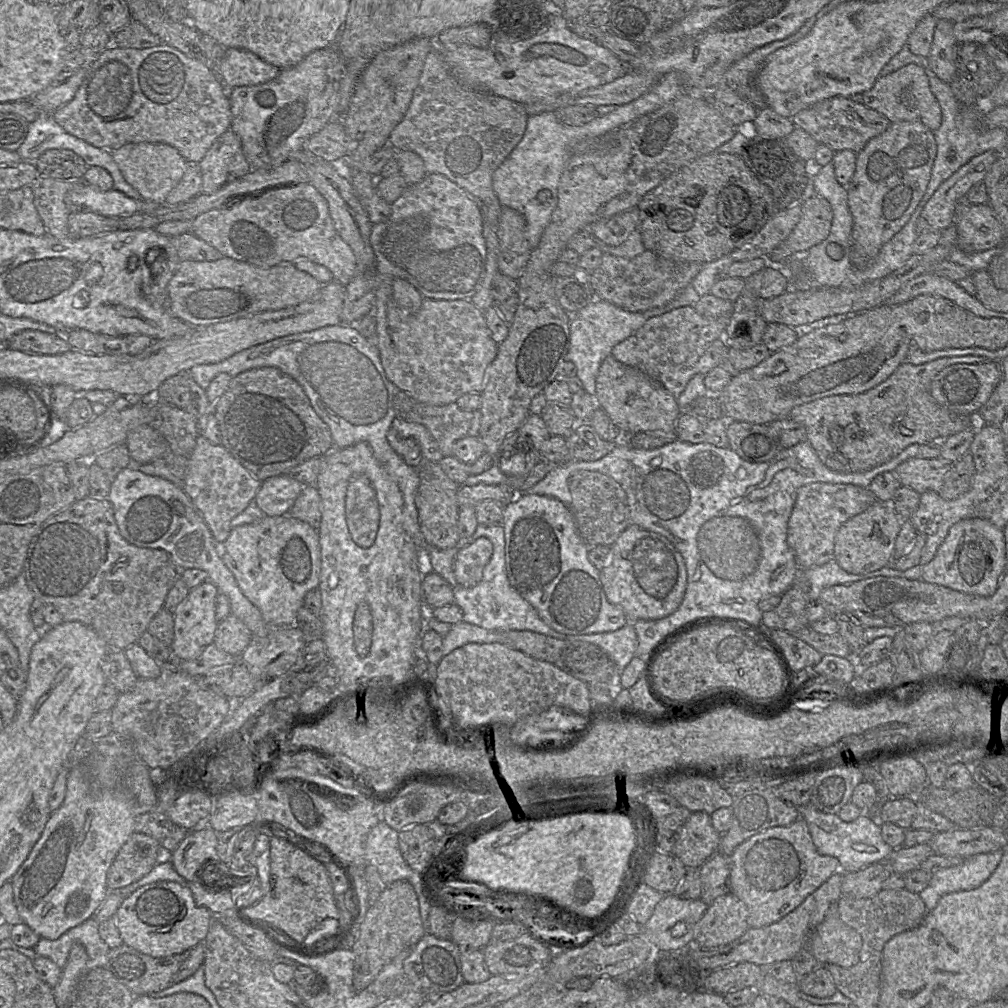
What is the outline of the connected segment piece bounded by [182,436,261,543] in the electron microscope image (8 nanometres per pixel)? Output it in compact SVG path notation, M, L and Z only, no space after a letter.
M199 436L187 459L182 489L200 512L214 540L223 543L232 529L231 520L254 500L260 484L222 445L213 445Z

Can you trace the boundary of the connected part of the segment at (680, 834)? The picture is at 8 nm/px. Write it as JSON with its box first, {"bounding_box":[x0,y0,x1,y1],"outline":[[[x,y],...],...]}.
{"bounding_box":[673,811,721,869],"outline":[[[704,811],[691,812],[687,821],[675,831],[673,856],[687,869],[698,869],[717,850],[721,834],[713,827],[710,815]]]}

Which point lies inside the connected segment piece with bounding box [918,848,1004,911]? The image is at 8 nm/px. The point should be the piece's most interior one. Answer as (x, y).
(975, 869)

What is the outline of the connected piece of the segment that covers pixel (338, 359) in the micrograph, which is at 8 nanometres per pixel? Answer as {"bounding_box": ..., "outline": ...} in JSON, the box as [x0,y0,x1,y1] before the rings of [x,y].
{"bounding_box":[189,324,433,576],"outline":[[[338,324],[324,326],[316,330],[291,334],[257,344],[239,351],[218,363],[196,365],[189,370],[189,374],[199,387],[205,390],[219,373],[227,373],[231,377],[234,377],[244,371],[261,367],[278,368],[300,384],[312,408],[328,426],[334,449],[347,448],[360,442],[366,442],[370,446],[376,460],[395,481],[401,492],[405,530],[419,551],[420,571],[423,576],[433,572],[428,558],[428,547],[430,546],[426,544],[420,531],[418,513],[415,506],[415,495],[419,486],[417,470],[408,466],[402,458],[394,452],[386,438],[392,421],[396,418],[393,399],[395,394],[400,390],[387,379],[377,347],[358,331],[356,325]]]}

